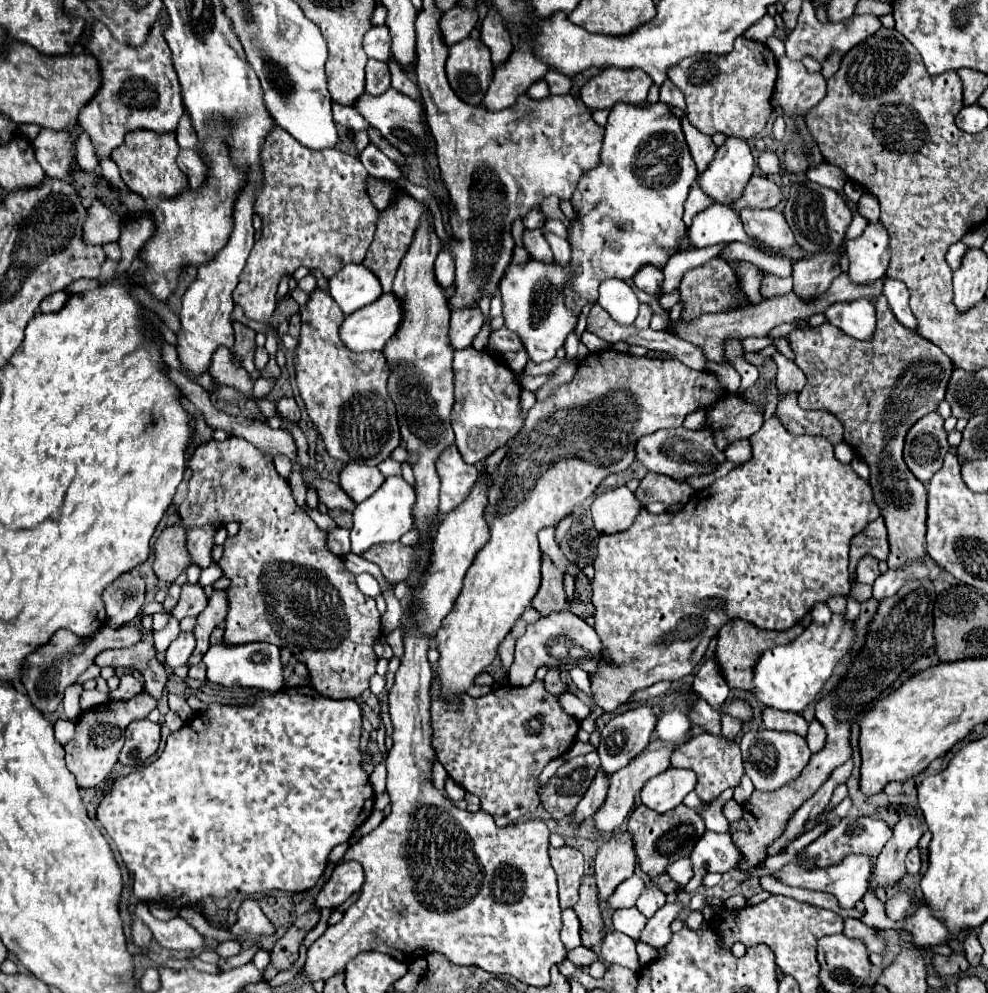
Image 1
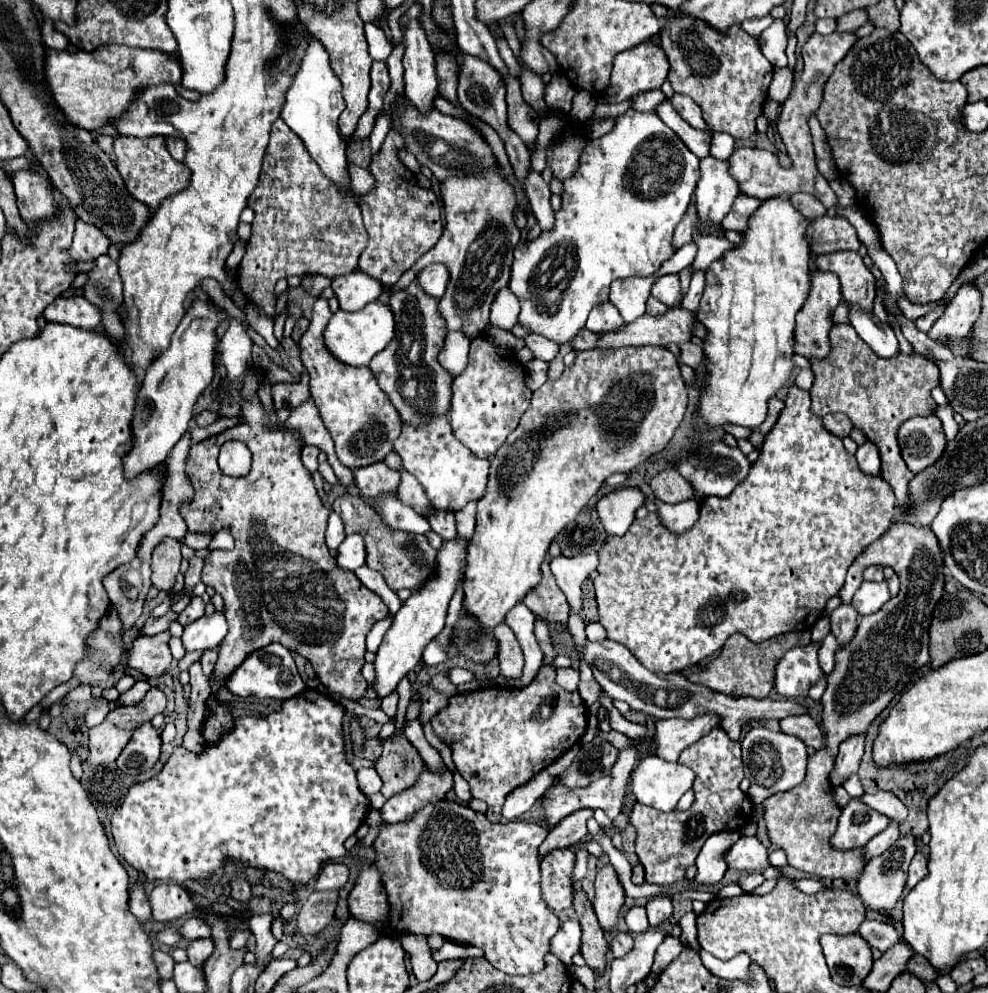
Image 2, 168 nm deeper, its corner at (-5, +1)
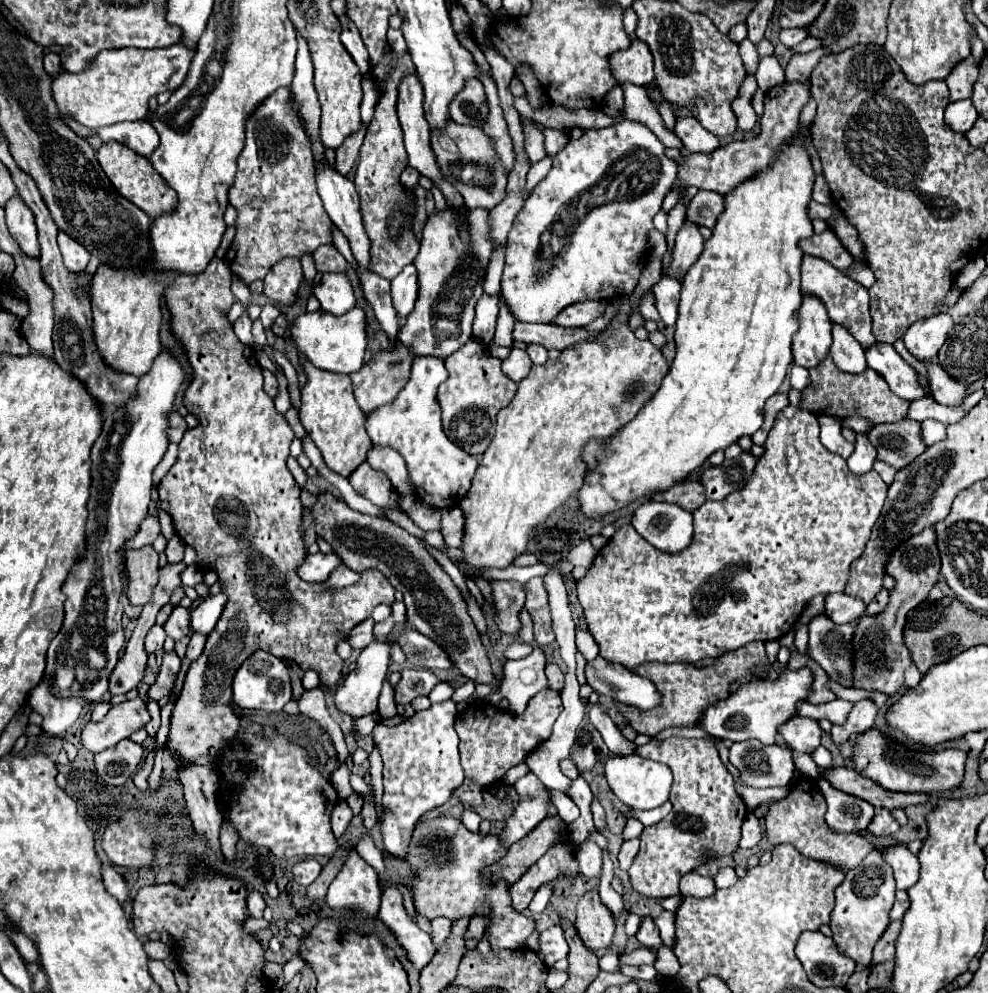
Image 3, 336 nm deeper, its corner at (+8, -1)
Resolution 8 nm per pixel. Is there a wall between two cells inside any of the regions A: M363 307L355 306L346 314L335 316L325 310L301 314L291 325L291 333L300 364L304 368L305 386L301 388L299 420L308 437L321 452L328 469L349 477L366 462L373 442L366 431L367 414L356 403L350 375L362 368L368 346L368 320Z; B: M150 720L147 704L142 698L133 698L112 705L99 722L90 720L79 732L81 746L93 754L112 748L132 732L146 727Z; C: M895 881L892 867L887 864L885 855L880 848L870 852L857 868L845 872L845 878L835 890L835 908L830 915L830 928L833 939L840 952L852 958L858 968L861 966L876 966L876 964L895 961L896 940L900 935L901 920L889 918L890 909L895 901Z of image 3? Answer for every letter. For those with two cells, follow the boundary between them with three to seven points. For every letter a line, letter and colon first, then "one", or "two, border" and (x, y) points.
A: two, border (300, 356), (304, 356), (322, 370), (349, 375)
B: one
C: two, border (890, 921), (873, 945), (868, 965)

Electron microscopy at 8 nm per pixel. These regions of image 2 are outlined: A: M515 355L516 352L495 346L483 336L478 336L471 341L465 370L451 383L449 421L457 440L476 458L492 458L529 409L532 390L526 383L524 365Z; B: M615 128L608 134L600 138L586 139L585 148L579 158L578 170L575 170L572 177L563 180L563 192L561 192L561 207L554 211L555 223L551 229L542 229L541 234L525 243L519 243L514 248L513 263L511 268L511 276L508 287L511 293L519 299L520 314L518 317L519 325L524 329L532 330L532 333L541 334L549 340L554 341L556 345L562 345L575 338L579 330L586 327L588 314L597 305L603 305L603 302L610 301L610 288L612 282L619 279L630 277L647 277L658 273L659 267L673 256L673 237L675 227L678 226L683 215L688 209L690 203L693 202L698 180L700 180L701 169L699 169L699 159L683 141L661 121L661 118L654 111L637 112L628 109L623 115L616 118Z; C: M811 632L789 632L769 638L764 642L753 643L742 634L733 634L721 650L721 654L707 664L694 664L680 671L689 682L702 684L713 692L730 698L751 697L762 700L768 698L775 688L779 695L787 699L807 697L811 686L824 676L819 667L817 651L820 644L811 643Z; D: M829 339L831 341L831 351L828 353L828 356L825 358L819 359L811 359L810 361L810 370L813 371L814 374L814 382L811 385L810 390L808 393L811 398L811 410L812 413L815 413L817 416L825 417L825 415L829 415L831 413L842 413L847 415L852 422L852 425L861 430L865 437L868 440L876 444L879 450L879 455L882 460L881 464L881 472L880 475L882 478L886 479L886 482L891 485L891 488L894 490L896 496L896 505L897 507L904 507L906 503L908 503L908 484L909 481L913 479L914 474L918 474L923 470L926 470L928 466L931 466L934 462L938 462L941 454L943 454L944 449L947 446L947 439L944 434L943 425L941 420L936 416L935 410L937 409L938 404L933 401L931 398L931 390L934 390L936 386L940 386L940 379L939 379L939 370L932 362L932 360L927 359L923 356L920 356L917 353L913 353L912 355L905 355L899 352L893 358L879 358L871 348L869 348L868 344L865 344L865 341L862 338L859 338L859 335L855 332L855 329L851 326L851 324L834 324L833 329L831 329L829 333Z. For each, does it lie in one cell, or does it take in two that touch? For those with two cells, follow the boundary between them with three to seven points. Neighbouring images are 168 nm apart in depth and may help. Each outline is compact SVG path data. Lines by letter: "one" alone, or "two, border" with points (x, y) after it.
A: one
B: one
C: two, border (810, 643), (795, 646), (782, 656), (775, 666), (774, 687)
D: two, border (934, 413), (910, 417), (898, 428), (896, 433), (899, 453), (904, 464), (913, 475)

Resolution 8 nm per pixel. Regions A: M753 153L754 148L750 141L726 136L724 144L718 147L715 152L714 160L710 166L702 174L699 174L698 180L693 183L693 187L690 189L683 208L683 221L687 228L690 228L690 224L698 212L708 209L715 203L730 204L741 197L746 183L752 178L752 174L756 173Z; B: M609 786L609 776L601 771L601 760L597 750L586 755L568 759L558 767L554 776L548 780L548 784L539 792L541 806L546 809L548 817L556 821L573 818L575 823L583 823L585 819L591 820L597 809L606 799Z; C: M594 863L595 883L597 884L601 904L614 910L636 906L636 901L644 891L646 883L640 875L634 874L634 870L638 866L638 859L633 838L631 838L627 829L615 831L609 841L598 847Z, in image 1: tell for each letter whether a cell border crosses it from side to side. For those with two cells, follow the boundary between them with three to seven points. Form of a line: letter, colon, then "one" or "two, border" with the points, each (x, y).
A: two, border (698, 179), (698, 185), (715, 202)
B: two, border (600, 770), (591, 779), (585, 793), (570, 815), (571, 817)
C: two, border (633, 874), (626, 878), (611, 893), (604, 901), (605, 904)

